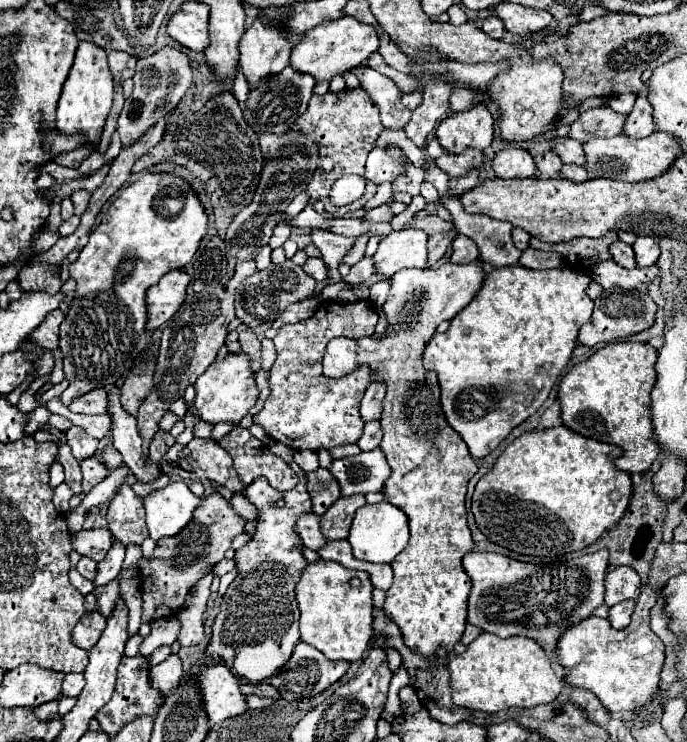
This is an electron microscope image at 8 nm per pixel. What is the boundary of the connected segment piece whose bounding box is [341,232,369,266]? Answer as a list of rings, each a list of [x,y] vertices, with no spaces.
[[[365,232],[365,234],[361,234],[361,236],[357,236],[355,238],[355,244],[351,246],[351,250],[343,256],[343,264],[347,264],[347,266],[353,266],[353,264],[357,264],[363,256],[365,256],[365,244],[367,244],[367,240],[369,240],[369,232]]]

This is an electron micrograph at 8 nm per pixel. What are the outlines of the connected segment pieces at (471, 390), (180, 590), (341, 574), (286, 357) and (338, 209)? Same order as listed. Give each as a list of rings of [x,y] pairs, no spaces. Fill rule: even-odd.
[[[503,266],[503,268],[495,268],[491,274],[487,274],[483,288],[477,292],[477,296],[449,322],[449,330],[443,334],[435,334],[427,344],[425,344],[425,352],[423,352],[423,362],[429,370],[437,372],[439,378],[439,386],[441,386],[441,406],[445,412],[447,422],[461,434],[461,438],[465,440],[465,444],[471,450],[473,458],[485,458],[489,452],[493,452],[507,436],[509,432],[519,426],[523,420],[527,420],[549,396],[551,388],[555,386],[557,378],[561,376],[561,372],[567,368],[569,360],[571,360],[571,352],[577,346],[577,332],[579,328],[591,318],[593,312],[593,300],[587,296],[587,286],[591,284],[589,274],[585,272],[577,272],[571,268],[555,268],[555,270],[531,270],[525,266]],[[517,396],[525,396],[523,402],[517,402]]]
[[[213,492],[203,498],[201,506],[193,512],[193,522],[175,534],[175,538],[157,540],[153,558],[139,560],[139,576],[141,576],[141,598],[143,598],[143,616],[141,620],[151,624],[161,618],[175,616],[189,594],[189,590],[197,584],[199,578],[209,574],[213,566],[223,560],[227,548],[231,548],[231,540],[243,532],[245,520],[241,520],[231,504],[219,494]]]
[[[319,560],[315,564],[309,564],[297,584],[297,604],[301,610],[301,640],[305,644],[311,644],[319,652],[325,654],[329,660],[345,660],[345,662],[357,662],[363,658],[363,654],[369,650],[369,642],[373,636],[373,604],[371,604],[373,584],[369,580],[367,572],[349,570],[341,566],[339,562],[327,562]],[[357,578],[359,586],[351,586],[351,580]]]
[[[361,300],[355,304],[321,302],[311,318],[281,326],[273,338],[277,360],[269,376],[271,394],[263,410],[253,418],[255,424],[263,426],[271,438],[293,450],[307,448],[317,452],[321,448],[355,444],[365,426],[359,414],[359,404],[369,384],[369,366],[361,364],[343,378],[327,378],[323,376],[321,360],[327,340],[336,337],[357,340],[373,334],[375,324],[377,312],[367,300]]]
[[[363,88],[345,90],[341,94],[327,92],[324,95],[313,95],[313,98],[309,100],[309,108],[305,110],[305,114],[301,114],[297,118],[297,122],[293,124],[293,130],[301,130],[301,132],[309,134],[319,144],[319,156],[321,158],[327,156],[335,162],[329,172],[325,172],[323,168],[317,168],[317,172],[313,174],[313,180],[309,182],[309,188],[307,188],[311,200],[321,198],[323,204],[325,204],[325,210],[329,214],[343,216],[343,214],[353,212],[357,208],[363,208],[365,202],[369,198],[373,198],[373,194],[377,192],[377,186],[367,182],[365,194],[363,194],[363,198],[359,198],[359,202],[347,204],[347,206],[335,206],[329,200],[329,192],[331,192],[331,186],[335,184],[335,180],[339,180],[343,176],[349,176],[349,174],[357,174],[357,176],[365,174],[365,158],[371,152],[373,142],[379,136],[381,128],[383,126],[381,126],[381,120],[379,120],[377,104],[369,98],[369,94],[365,94]]]

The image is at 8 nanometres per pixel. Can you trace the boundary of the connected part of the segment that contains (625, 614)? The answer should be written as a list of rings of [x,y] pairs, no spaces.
[[[623,600],[609,608],[609,622],[613,628],[625,628],[631,622],[631,614],[635,608],[635,600]]]

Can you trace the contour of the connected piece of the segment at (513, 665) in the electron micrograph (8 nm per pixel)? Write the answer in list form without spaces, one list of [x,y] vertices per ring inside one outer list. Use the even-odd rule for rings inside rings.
[[[479,634],[461,656],[449,660],[449,674],[453,702],[483,712],[549,704],[563,688],[563,680],[555,674],[551,656],[547,656],[545,648],[523,636],[503,640],[495,634]]]

